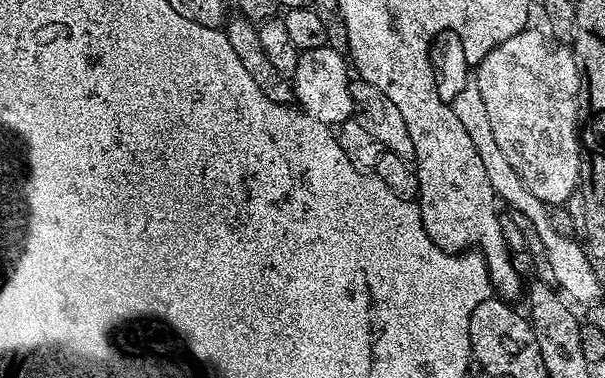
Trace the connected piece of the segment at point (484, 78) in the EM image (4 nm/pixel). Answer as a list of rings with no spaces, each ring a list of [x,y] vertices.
[[[525,30],[514,34],[514,38],[506,38],[506,42],[502,42],[496,48],[490,50],[480,64],[475,65],[474,75],[478,82],[478,94],[482,94],[482,102],[486,105],[486,111],[490,117],[490,127],[494,133],[494,142],[498,142],[498,146],[502,149],[502,154],[506,154],[506,159],[510,161],[510,166],[514,166],[514,170],[518,170],[518,178],[522,178],[522,182],[526,182],[526,186],[530,186],[530,190],[546,205],[569,203],[568,199],[576,192],[576,183],[582,180],[582,172],[580,176],[580,136],[576,133],[576,127],[580,124],[580,108],[582,112],[582,81],[580,71],[574,62],[574,54],[571,47],[565,41],[557,40],[555,36],[547,31],[532,32],[533,30]]]

